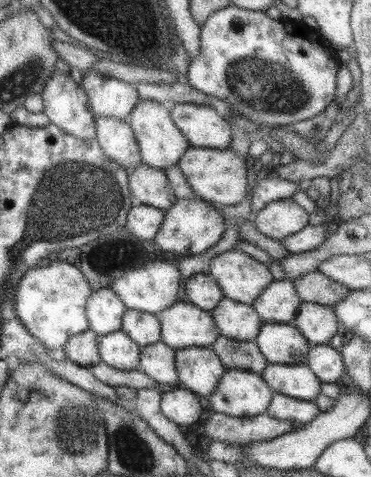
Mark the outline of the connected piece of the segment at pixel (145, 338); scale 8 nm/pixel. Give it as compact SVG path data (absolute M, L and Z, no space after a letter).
M126 309L120 330L140 347L160 340L160 321L156 314Z

